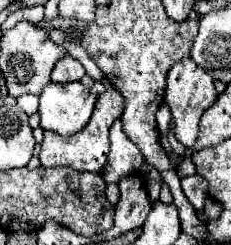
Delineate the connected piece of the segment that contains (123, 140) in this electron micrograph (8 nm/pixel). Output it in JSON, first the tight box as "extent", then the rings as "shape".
{"extent":[101,119,143,183],"shape":[[[117,119],[111,125],[109,139],[111,139],[111,151],[109,151],[109,159],[107,159],[101,175],[107,183],[117,183],[119,177],[129,177],[139,171],[139,167],[143,163],[143,153],[123,133],[121,119]]]}

